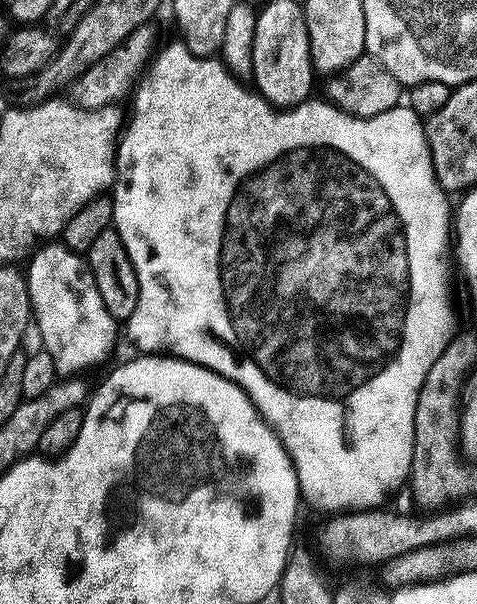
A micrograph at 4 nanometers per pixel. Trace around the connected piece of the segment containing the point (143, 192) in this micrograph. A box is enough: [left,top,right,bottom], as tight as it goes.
[112,40,454,512]

